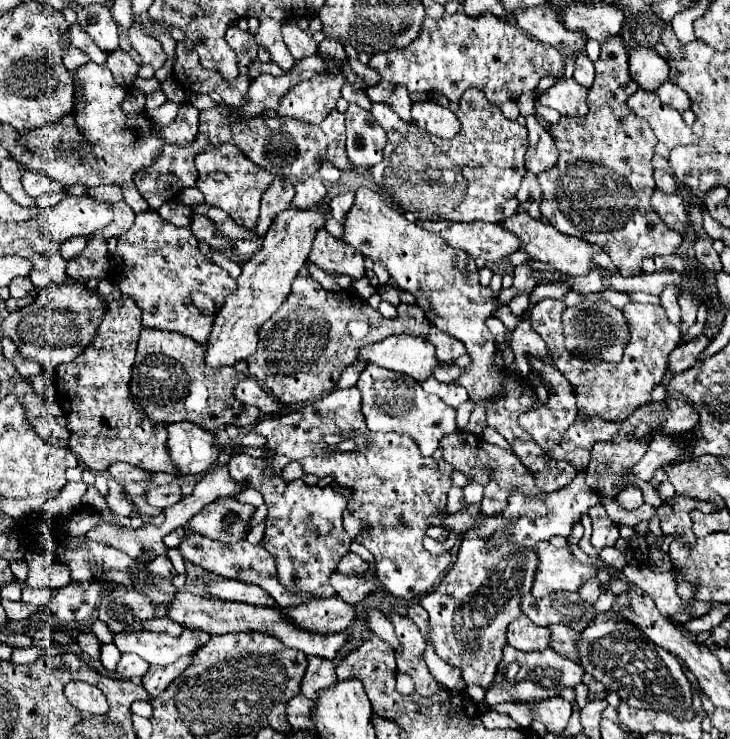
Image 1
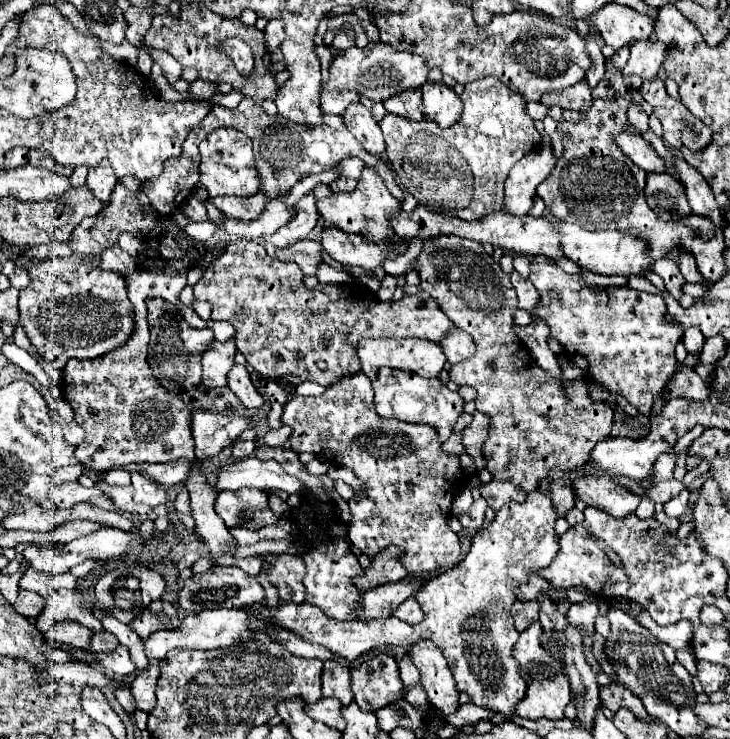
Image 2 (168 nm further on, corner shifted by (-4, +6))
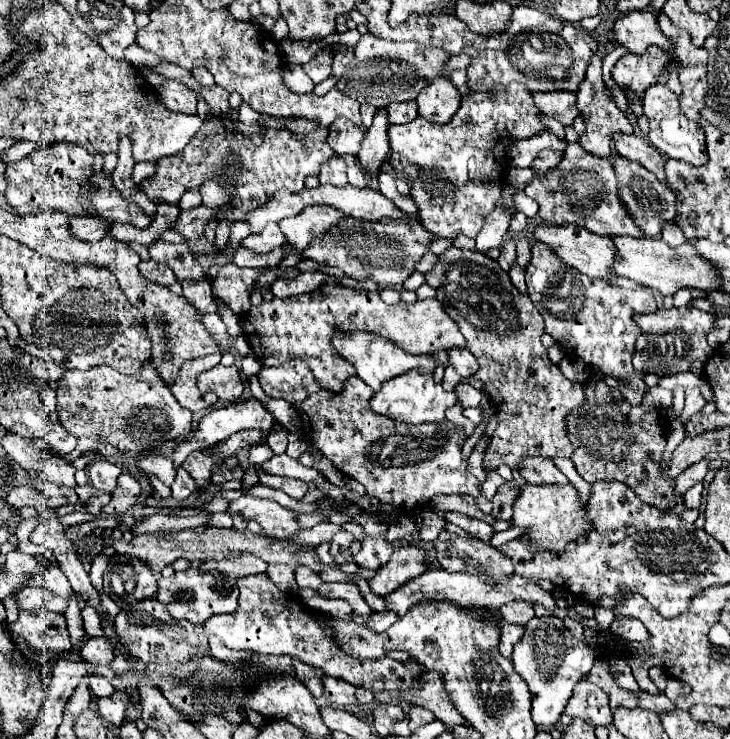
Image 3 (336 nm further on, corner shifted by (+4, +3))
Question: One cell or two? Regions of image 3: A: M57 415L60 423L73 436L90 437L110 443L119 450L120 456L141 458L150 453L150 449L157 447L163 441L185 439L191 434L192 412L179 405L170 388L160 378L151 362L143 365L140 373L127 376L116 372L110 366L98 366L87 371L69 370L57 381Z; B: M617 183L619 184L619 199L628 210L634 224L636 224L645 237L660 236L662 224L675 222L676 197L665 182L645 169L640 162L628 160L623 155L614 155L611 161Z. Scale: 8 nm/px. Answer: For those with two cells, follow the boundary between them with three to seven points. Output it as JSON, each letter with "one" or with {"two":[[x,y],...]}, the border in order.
{"A":"one","B":"one"}

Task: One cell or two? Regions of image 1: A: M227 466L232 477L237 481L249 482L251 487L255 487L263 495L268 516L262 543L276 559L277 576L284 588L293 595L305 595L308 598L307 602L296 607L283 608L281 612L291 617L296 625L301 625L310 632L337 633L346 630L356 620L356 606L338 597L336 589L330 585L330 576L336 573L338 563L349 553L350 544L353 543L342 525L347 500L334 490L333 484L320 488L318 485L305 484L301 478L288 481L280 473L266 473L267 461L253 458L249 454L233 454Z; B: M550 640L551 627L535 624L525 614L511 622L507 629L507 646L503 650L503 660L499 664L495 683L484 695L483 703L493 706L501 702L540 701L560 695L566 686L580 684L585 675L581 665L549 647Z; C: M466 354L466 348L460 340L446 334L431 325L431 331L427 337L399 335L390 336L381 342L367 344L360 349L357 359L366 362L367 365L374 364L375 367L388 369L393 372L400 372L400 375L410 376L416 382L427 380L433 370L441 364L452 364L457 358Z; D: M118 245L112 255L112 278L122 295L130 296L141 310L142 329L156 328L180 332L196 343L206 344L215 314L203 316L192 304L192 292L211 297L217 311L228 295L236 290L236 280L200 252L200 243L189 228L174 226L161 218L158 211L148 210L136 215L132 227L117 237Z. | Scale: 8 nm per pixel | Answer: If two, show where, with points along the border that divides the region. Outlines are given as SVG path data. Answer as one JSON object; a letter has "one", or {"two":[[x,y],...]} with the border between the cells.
{"A":{"two":[[337,597],[322,598],[308,598]]},"B":{"two":[[507,645],[512,645],[524,651],[548,647]]},"C":{"two":[[427,337],[426,339],[434,348],[434,356],[440,364]]},"D":"one"}

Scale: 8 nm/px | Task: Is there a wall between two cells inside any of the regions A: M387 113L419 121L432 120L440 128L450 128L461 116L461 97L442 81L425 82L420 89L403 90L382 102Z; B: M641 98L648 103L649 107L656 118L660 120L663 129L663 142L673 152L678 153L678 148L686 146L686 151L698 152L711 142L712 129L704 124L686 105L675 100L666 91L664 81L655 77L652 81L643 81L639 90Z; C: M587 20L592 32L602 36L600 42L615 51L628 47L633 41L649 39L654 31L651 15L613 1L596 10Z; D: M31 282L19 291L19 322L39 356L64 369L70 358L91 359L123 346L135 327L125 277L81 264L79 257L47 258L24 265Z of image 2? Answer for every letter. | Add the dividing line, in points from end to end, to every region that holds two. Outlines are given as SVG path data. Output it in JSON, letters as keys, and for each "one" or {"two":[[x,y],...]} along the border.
{"A":{"two":[[419,89],[421,93],[420,111],[423,118]]},"B":"one","C":"one","D":"one"}

